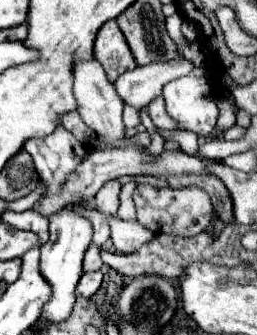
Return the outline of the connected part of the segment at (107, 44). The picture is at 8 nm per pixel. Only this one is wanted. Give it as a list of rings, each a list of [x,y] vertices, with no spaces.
[[[108,20],[96,34],[94,42],[94,58],[104,66],[108,80],[116,80],[122,72],[132,70],[136,60],[128,48],[124,34],[120,32],[116,20]]]

